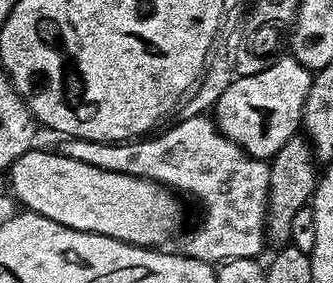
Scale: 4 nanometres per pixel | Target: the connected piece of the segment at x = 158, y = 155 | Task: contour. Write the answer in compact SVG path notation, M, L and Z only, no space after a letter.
M208 115L178 119L176 123L166 132L158 131L148 138L115 144L65 138L60 141L59 151L67 158L82 160L103 170L153 180L176 190L182 197L190 196L198 200L205 217L182 238L180 255L214 266L220 266L226 260L260 257L261 247L267 244L265 211L269 201L268 163L249 156L238 144L228 140L217 128L216 119Z

